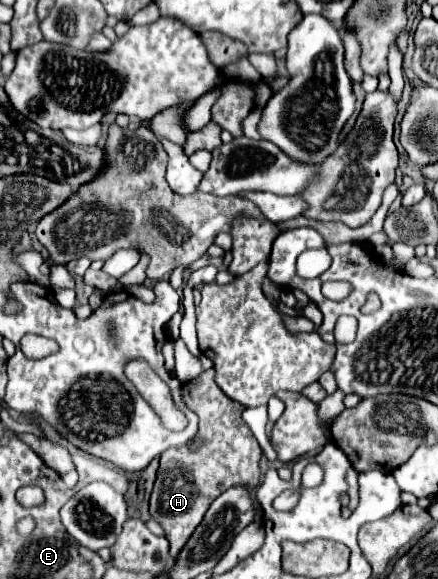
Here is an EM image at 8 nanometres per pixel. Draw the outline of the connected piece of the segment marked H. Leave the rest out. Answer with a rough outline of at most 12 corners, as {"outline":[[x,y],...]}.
{"outline":[[213,369],[183,383],[201,447],[161,453],[149,501],[177,557],[263,453]]}

